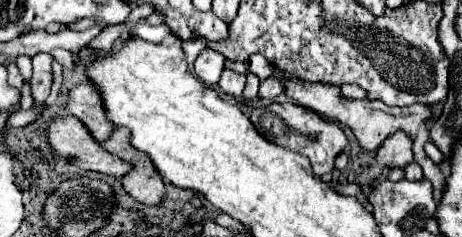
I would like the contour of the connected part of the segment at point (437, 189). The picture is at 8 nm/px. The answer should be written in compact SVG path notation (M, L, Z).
M284 77L284 95L288 99L292 99L294 103L302 105L302 107L308 107L312 111L316 111L318 115L324 115L328 119L334 119L338 123L344 123L348 125L354 135L356 135L356 141L358 145L364 149L364 151L374 151L380 147L380 143L396 133L396 131L404 131L408 133L408 137L412 137L412 145L414 145L414 161L422 167L424 171L424 177L432 183L432 193L434 193L434 199L436 203L440 201L440 195L442 195L442 189L444 189L444 175L440 171L440 167L426 157L424 153L424 143L430 139L430 133L428 133L428 119L432 117L432 109L430 105L422 105L422 103L414 103L414 105L408 105L408 107L386 107L382 101L366 101L366 99L342 99L340 97L340 87L334 87L334 85L304 85L302 81L296 81L292 77Z

